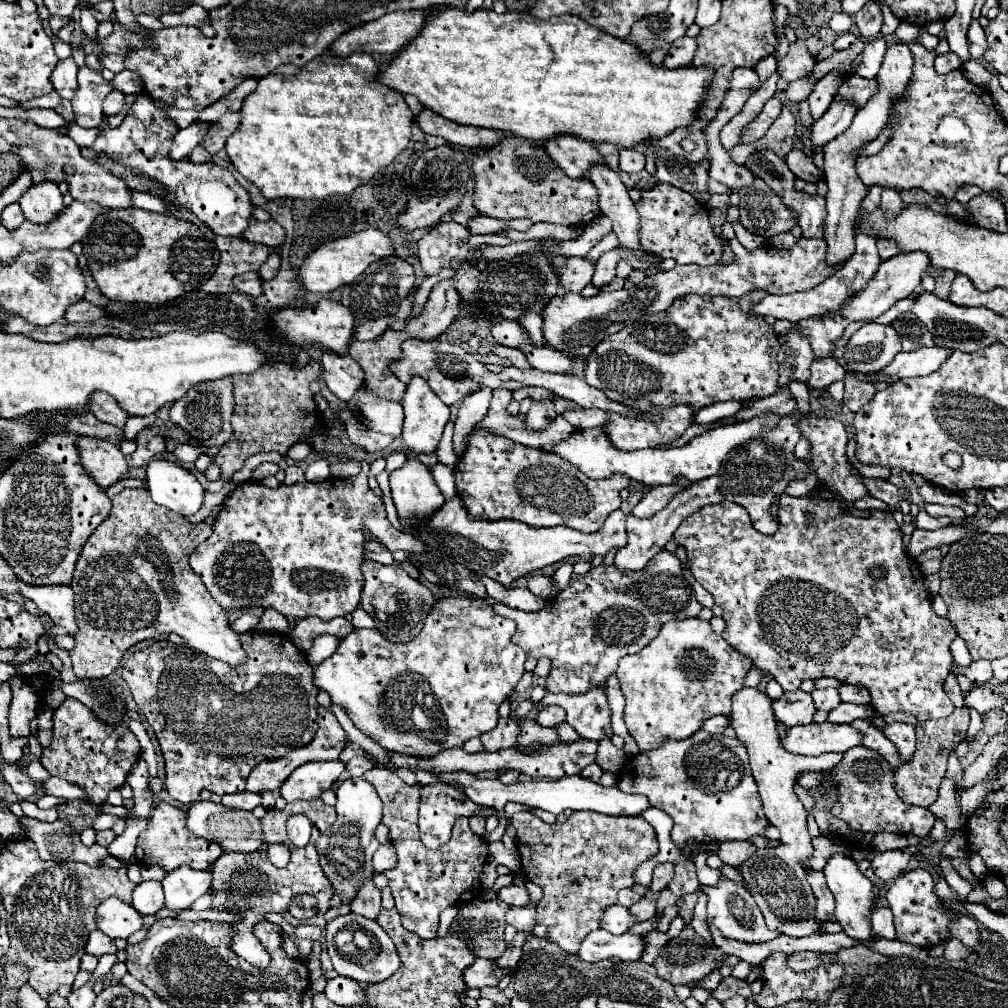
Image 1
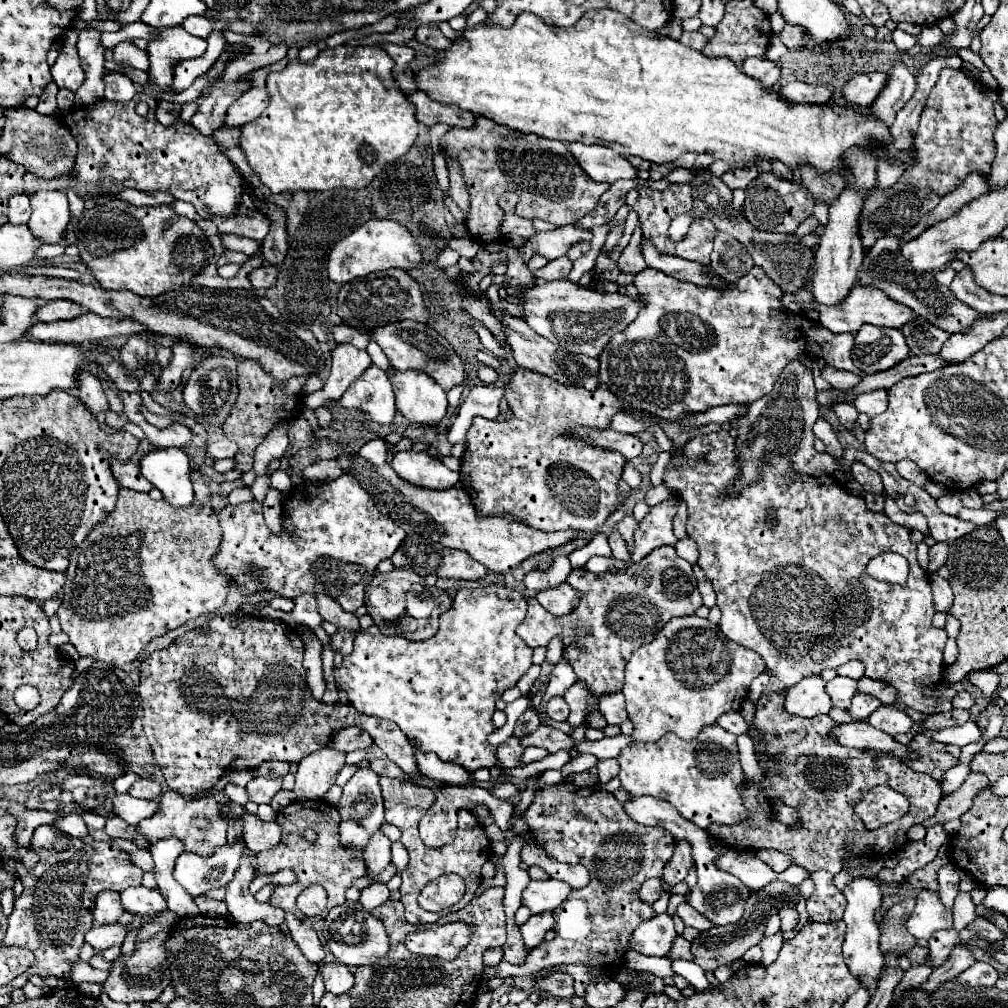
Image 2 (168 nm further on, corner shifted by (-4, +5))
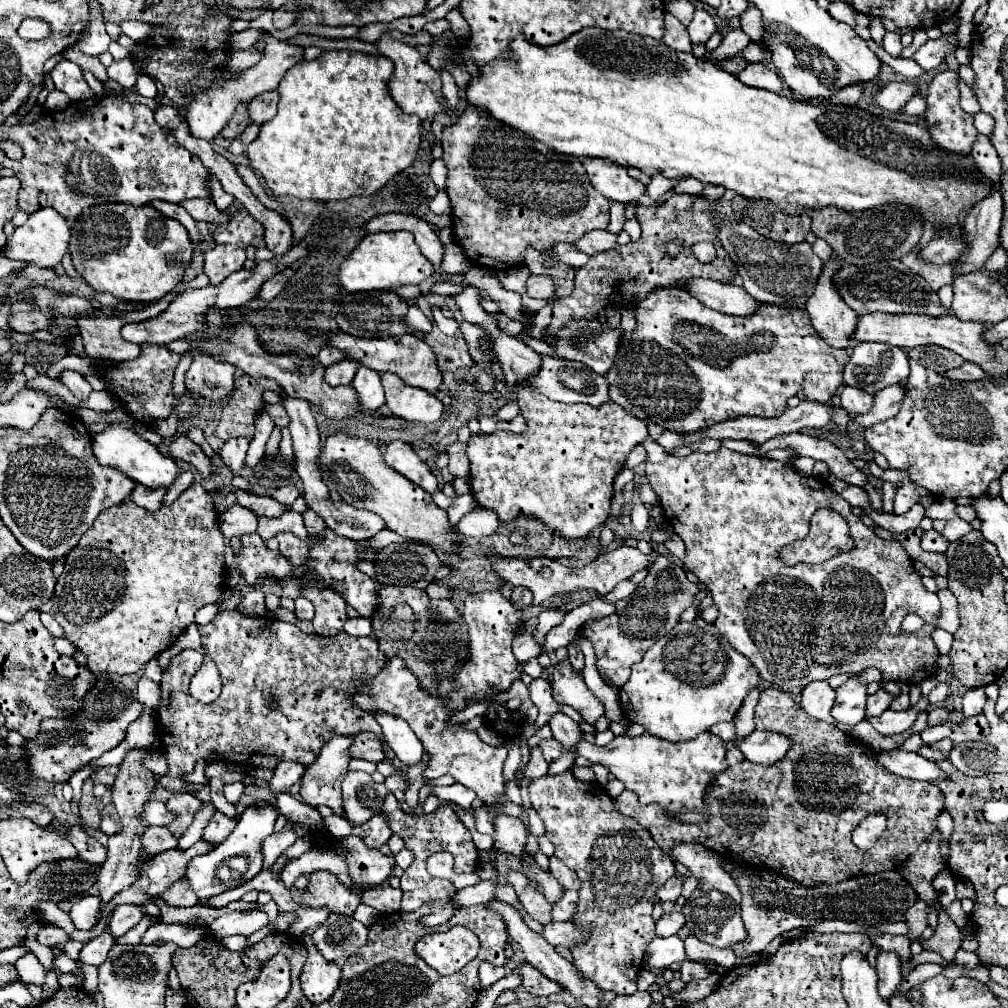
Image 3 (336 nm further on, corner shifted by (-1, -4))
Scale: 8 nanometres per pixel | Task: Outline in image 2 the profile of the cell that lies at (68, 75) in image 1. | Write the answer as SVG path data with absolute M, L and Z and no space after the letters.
M69 30L65 32L63 36L63 50L57 58L57 62L51 66L51 74L53 74L53 80L59 88L69 88L69 90L77 90L83 80L85 80L85 74L79 66L79 56L77 56L77 50L75 50L75 44L77 44L77 36L79 32L77 30Z

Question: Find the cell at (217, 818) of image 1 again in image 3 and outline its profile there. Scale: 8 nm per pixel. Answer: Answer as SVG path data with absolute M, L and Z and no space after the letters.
M290 821L284 825L282 831L272 833L270 837L266 837L266 839L264 839L264 845L262 845L262 849L264 849L264 869L272 867L274 861L276 861L296 839L298 839L298 835L296 835L294 823L290 823Z

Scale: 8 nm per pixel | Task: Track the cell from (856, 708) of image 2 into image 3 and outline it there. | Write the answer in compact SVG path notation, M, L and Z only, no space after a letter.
M878 689L874 695L868 697L868 709L866 709L866 715L880 715L882 711L886 711L890 707L890 703L894 701L896 697L890 695L886 689Z

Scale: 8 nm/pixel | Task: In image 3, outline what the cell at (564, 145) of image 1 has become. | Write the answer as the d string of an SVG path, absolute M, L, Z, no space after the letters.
M586 157L582 159L582 165L590 175L592 185L610 201L618 201L624 205L638 203L638 199L646 191L646 187L640 181L628 177L626 167L616 165L614 161Z

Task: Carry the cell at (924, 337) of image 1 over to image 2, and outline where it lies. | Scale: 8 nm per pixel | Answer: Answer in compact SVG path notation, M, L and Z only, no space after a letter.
M919 318L911 320L911 324L905 324L901 328L907 346L911 348L911 354L921 356L921 354L937 354L943 346L943 342L949 338L947 332L943 332L937 326L931 326L929 322L923 322Z

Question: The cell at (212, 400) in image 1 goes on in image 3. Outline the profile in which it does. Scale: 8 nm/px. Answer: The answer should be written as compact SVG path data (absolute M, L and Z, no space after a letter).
M196 353L186 373L188 391L216 403L230 397L234 389L236 367L226 361L216 361L212 355Z

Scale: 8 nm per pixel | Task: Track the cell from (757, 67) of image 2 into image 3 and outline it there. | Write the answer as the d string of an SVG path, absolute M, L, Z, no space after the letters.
M750 63L750 65L746 65L738 73L738 79L744 85L748 85L748 87L766 89L766 91L772 91L772 93L780 93L780 89L782 89L782 81L776 75L776 71L764 67L762 63Z

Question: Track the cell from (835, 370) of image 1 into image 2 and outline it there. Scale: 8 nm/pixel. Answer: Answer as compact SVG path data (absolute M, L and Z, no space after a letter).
M829 364L823 366L821 376L823 376L833 388L841 388L841 390L849 390L849 388L853 388L853 386L861 380L861 376L857 376L857 374L853 374L853 372L843 372L843 370L831 368Z

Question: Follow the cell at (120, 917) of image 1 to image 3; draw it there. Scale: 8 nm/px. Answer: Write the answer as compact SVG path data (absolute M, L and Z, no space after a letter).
M84 895L72 905L68 915L70 915L76 929L92 929L96 925L98 909L100 909L100 897L98 895Z

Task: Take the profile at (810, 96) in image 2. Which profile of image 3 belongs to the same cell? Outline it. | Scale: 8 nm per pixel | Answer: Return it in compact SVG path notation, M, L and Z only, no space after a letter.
M850 85L850 87L844 87L842 91L838 91L830 101L842 103L842 105L856 105L860 101L862 93L864 93L862 85Z

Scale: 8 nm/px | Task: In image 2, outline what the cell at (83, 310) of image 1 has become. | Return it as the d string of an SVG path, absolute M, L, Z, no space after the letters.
M55 300L47 302L39 308L37 320L39 322L57 322L57 320L73 320L77 316L85 314L85 308L79 304L69 304L69 300Z

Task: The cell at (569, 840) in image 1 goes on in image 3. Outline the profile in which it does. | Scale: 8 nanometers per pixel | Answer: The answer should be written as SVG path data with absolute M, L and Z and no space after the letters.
M568 769L554 777L546 775L530 781L528 791L532 807L546 825L546 837L556 847L554 855L562 859L570 869L574 869L582 881L582 887L578 891L578 913L572 921L580 927L584 925L586 929L590 929L590 937L584 945L570 949L574 955L574 965L584 973L584 977L592 977L592 981L596 981L596 985L600 985L602 991L614 991L616 995L636 993L636 981L642 969L644 949L648 941L652 941L652 937L656 935L652 919L654 897L660 885L664 885L674 875L674 861L654 843L648 829L624 817L614 807L612 797L598 781L582 783Z

